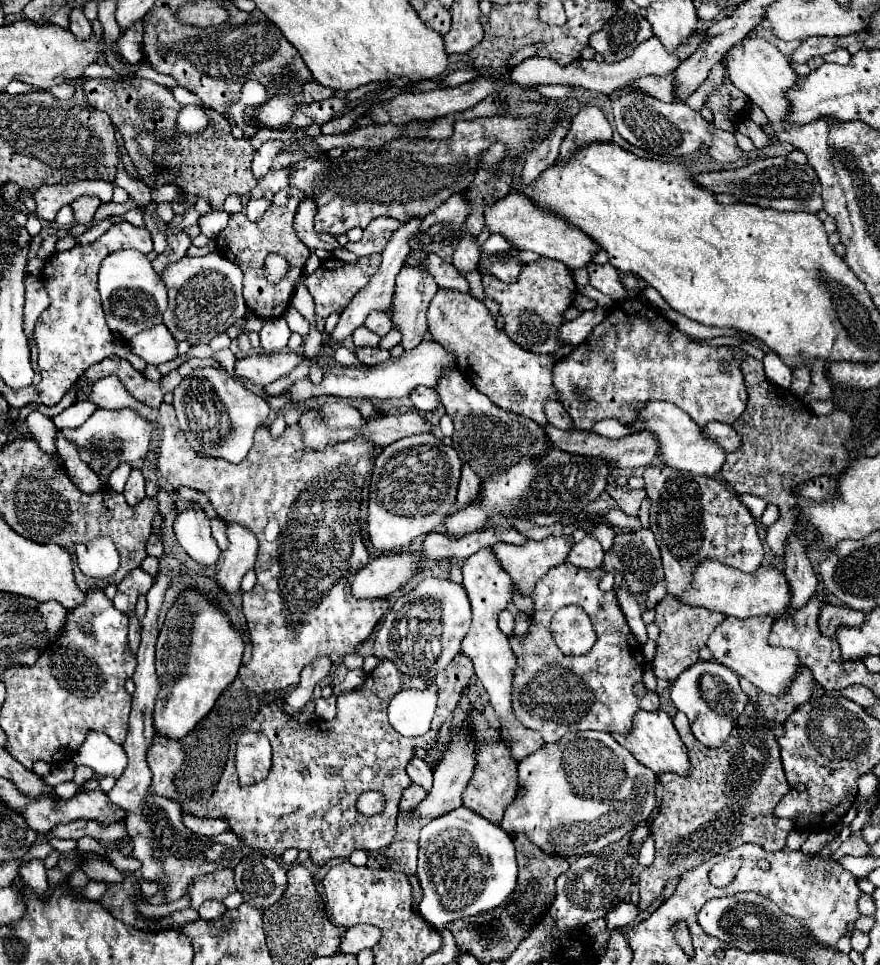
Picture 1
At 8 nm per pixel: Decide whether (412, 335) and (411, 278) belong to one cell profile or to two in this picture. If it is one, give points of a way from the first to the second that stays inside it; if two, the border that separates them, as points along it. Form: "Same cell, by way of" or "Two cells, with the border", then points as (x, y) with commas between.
Same cell, by way of (411, 307)

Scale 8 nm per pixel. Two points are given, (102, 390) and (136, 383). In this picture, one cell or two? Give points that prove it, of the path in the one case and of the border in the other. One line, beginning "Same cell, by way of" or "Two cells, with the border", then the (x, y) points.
Two cells, with the border (87, 400), (87, 395), (95, 381), (109, 375), (116, 375), (123, 382), (126, 392), (133, 395), (137, 401), (151, 407)

